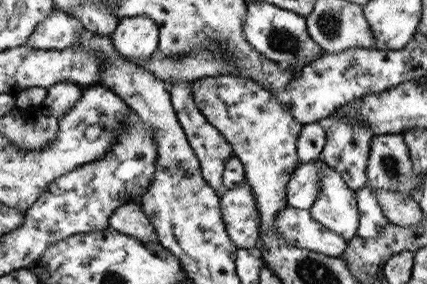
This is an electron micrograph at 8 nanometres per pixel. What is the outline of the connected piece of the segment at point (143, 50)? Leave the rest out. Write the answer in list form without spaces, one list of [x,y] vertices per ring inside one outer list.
[[[146,16],[121,18],[111,34],[114,47],[131,61],[147,62],[158,48],[159,27]]]

